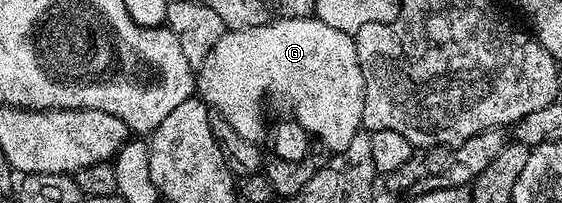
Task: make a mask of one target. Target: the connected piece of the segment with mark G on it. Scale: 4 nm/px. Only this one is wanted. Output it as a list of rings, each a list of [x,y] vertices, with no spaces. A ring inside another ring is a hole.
[[[315,16],[306,18],[278,18],[275,22],[266,24],[265,26],[246,26],[243,28],[229,29],[223,36],[222,40],[218,40],[218,44],[214,44],[214,48],[210,48],[210,56],[206,56],[206,60],[198,68],[196,74],[196,90],[199,97],[204,99],[204,103],[210,107],[219,117],[226,120],[226,124],[230,124],[230,128],[234,128],[234,132],[238,132],[238,136],[246,136],[246,140],[259,143],[260,137],[265,137],[266,126],[264,130],[264,97],[267,94],[281,94],[286,101],[292,105],[291,113],[294,115],[296,122],[302,124],[302,128],[313,139],[316,138],[325,146],[323,149],[328,152],[339,152],[345,150],[350,144],[350,140],[354,140],[354,136],[361,133],[362,127],[362,104],[364,103],[364,77],[362,76],[362,68],[358,60],[358,52],[356,51],[355,37],[347,30],[339,30],[338,28],[330,28],[330,24],[321,22]]]

